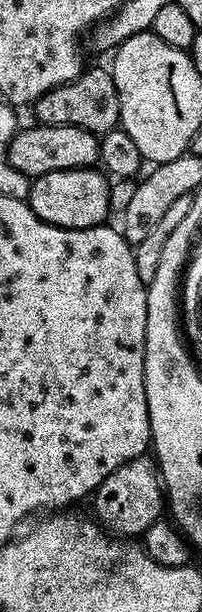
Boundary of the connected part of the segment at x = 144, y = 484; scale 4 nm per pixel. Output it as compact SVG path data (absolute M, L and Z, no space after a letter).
M142 457L119 465L119 469L115 469L115 473L104 479L93 492L91 502L96 522L100 523L110 535L144 536L145 531L151 529L151 525L155 525L158 519L162 518L167 507L156 462L152 458Z

